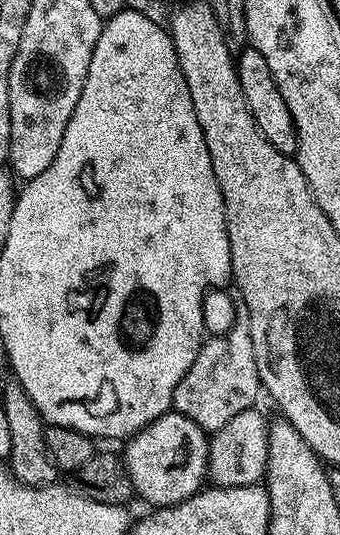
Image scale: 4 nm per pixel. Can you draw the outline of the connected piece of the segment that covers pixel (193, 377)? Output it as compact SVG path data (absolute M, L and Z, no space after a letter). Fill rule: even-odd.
M231 291L230 300L239 320L230 328L227 336L211 335L202 345L192 364L192 370L184 374L180 386L176 386L173 411L192 418L202 428L217 430L223 428L240 410L248 410L259 403L260 381L256 370L256 354L252 346L250 320L245 316L244 298Z

